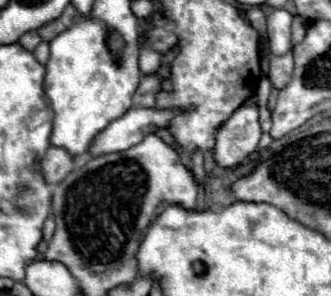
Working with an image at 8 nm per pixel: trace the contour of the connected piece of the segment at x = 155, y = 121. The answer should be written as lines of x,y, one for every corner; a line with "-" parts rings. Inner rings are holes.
130,108
124,116
112,120
90,144
88,156
98,158
136,146
144,136
156,128
166,126
174,112
162,112
154,108

